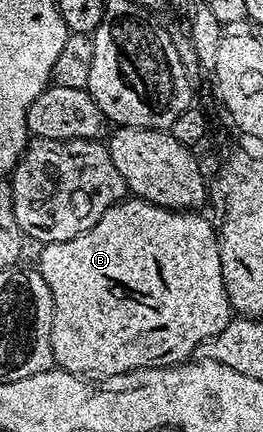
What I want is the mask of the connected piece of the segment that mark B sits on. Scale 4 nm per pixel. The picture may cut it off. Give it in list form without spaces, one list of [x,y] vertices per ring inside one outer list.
[[[127,197],[122,202],[110,207],[100,217],[92,229],[72,237],[68,241],[47,243],[38,255],[36,270],[44,277],[52,295],[54,316],[52,317],[52,353],[54,362],[61,370],[79,377],[109,377],[123,375],[129,371],[139,371],[145,367],[173,367],[176,363],[187,362],[195,354],[194,350],[216,338],[230,324],[232,308],[228,301],[228,293],[224,285],[224,273],[220,265],[220,249],[218,248],[218,233],[213,222],[193,210],[171,211],[169,207],[158,207],[147,199]]]

